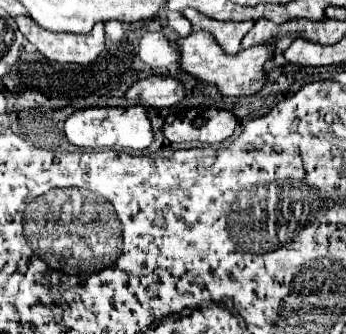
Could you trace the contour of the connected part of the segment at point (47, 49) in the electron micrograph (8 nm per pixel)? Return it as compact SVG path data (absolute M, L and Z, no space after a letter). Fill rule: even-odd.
M17 17L19 31L33 43L47 59L59 63L91 63L95 61L105 45L103 23L97 23L89 35L75 35L75 33L51 33L41 29L31 17Z

